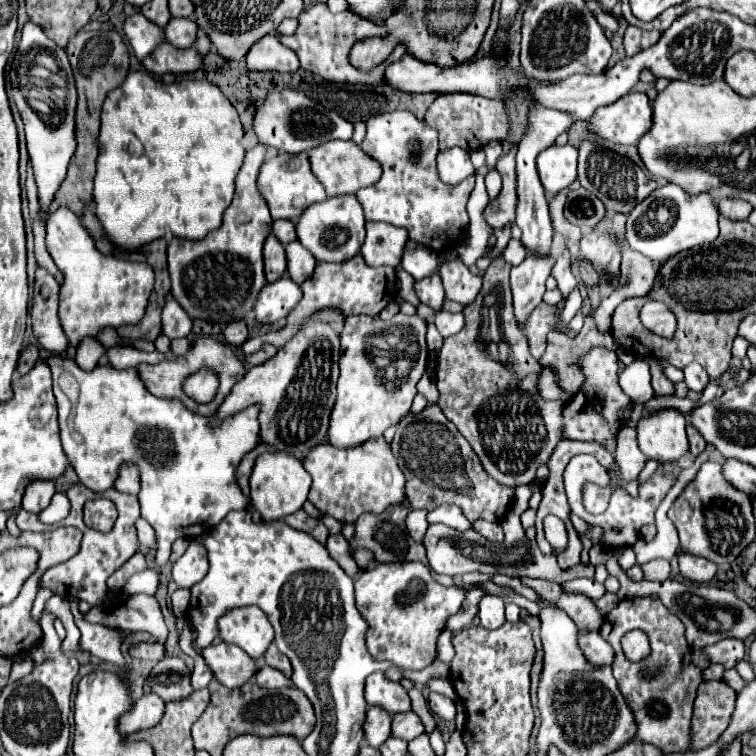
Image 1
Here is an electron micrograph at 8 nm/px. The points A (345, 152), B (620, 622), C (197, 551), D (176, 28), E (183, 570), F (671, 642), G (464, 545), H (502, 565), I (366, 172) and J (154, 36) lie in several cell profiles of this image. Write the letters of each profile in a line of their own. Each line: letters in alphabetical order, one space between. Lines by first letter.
A I
B F
C E
D
G H
J

